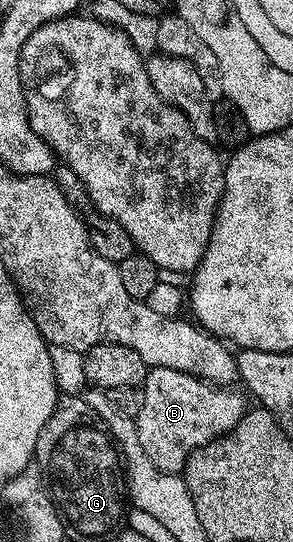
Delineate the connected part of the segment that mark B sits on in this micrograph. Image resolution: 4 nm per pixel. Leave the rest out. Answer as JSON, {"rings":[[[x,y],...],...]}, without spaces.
{"rings":[[[160,367],[159,369],[151,368],[146,375],[146,384],[141,386],[141,391],[144,395],[144,407],[140,407],[138,416],[134,421],[134,432],[136,434],[138,445],[142,448],[142,454],[144,454],[160,472],[174,473],[177,475],[181,474],[183,470],[185,470],[186,461],[192,453],[195,453],[200,447],[204,447],[209,441],[214,441],[218,437],[223,437],[225,433],[232,431],[240,422],[242,422],[242,416],[248,411],[248,404],[246,405],[247,398],[243,396],[241,392],[238,394],[236,390],[237,388],[234,387],[211,385],[209,381],[201,381],[200,378],[188,375],[184,371],[172,371],[172,367]]]}

